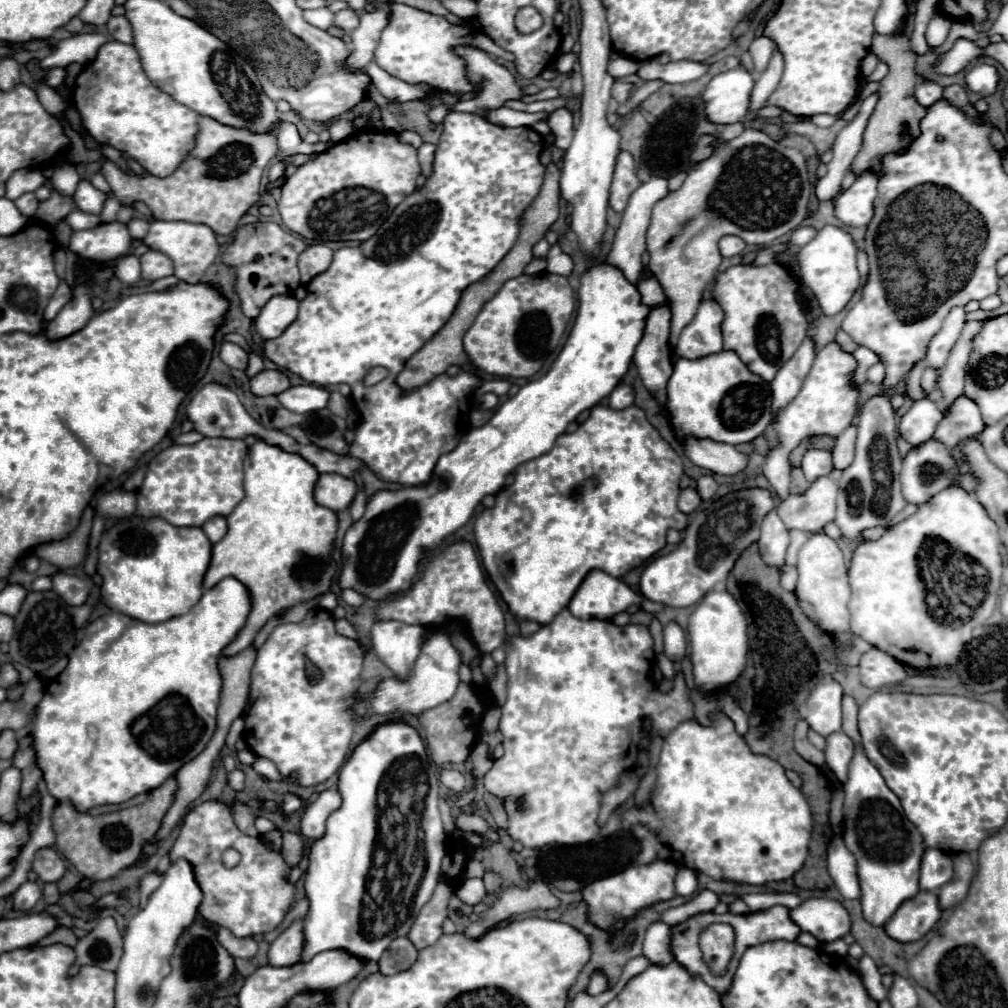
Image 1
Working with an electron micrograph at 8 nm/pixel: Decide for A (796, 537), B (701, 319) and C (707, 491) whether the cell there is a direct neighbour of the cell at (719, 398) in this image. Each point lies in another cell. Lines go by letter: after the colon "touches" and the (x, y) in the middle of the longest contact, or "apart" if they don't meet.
A: apart
B: touches (699, 357)
C: apart

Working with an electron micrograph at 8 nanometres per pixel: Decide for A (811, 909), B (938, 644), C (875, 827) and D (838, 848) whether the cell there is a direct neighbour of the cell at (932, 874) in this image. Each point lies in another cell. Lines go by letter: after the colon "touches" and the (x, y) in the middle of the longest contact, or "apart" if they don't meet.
A: apart
B: apart
C: touches (920, 869)
D: apart

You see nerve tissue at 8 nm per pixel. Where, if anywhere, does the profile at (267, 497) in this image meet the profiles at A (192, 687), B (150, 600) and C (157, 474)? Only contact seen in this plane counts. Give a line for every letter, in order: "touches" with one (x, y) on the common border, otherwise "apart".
A: touches (250, 604)
B: touches (207, 568)
C: touches (242, 483)

